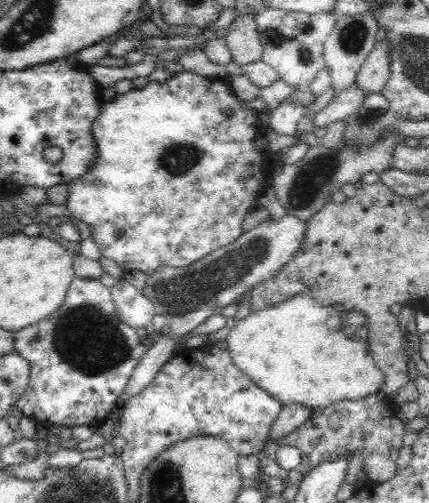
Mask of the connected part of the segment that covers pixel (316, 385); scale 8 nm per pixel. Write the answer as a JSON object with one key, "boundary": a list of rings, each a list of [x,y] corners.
{"boundary":[[[299,294],[275,307],[250,313],[245,319],[235,322],[225,340],[228,342],[227,351],[233,364],[282,406],[302,404],[314,411],[340,401],[359,401],[379,393],[384,385],[384,376],[376,366],[369,344],[343,333],[344,316],[345,311],[340,307],[323,306],[309,296]]]}

